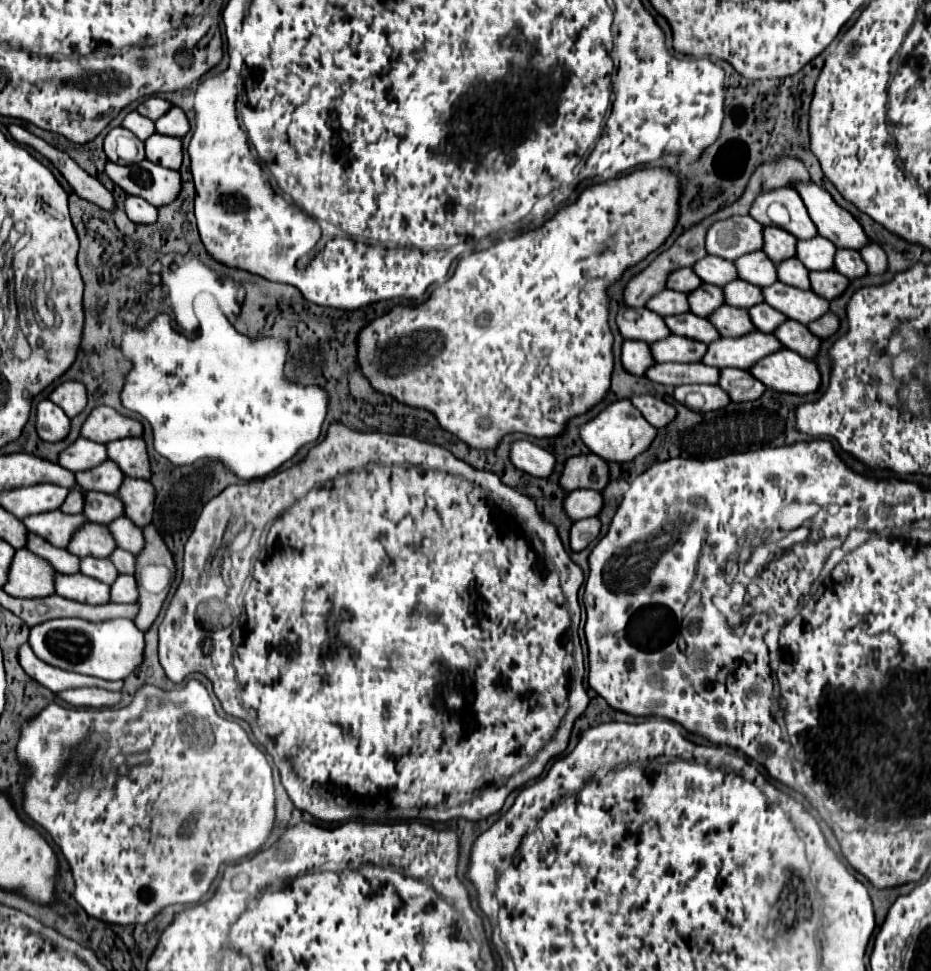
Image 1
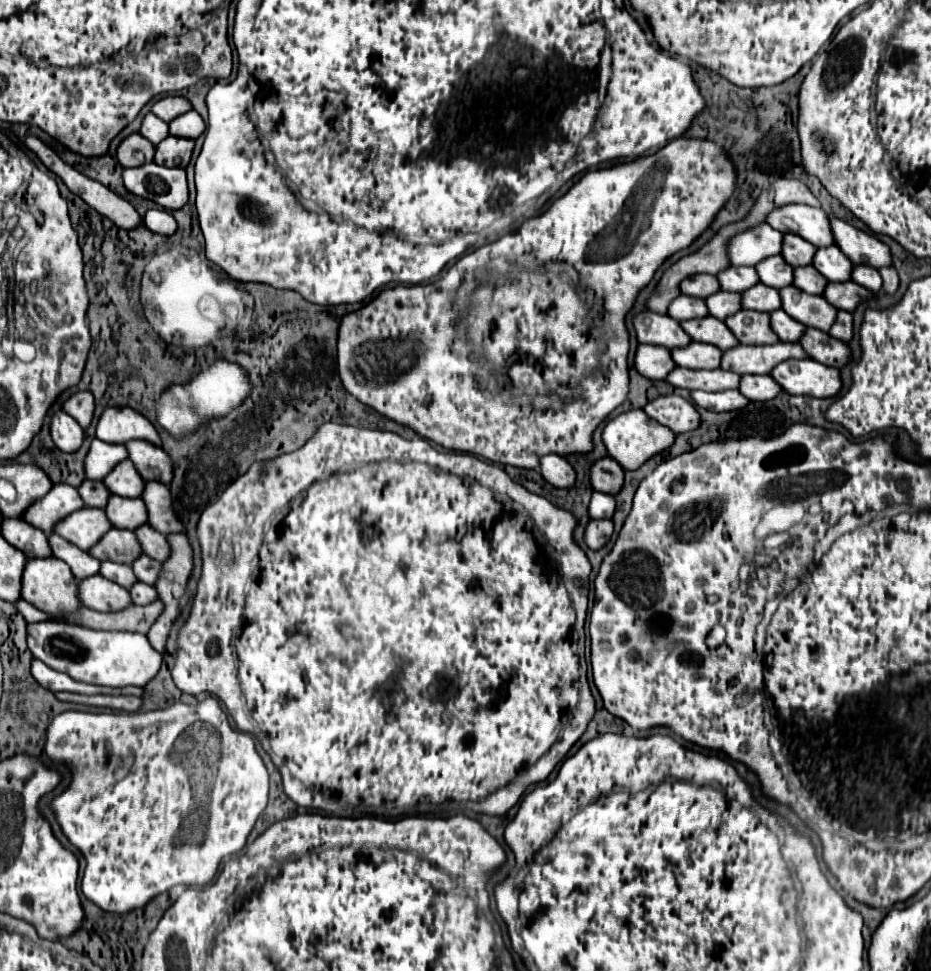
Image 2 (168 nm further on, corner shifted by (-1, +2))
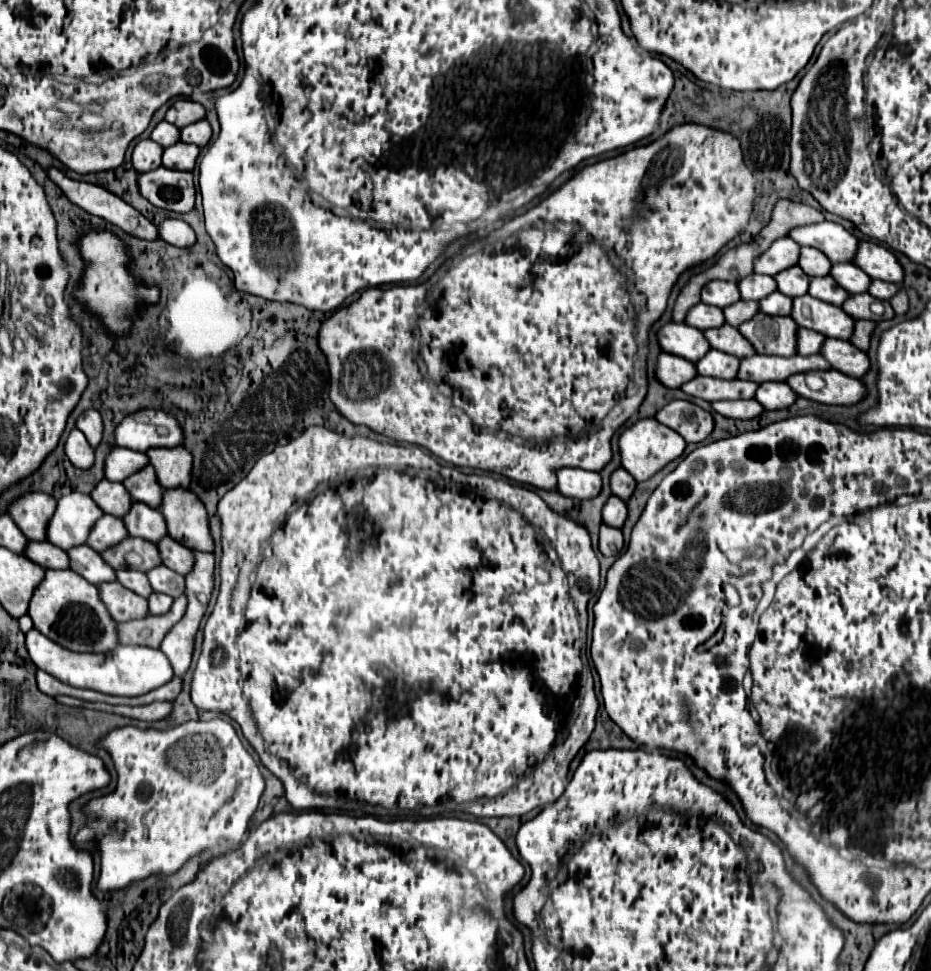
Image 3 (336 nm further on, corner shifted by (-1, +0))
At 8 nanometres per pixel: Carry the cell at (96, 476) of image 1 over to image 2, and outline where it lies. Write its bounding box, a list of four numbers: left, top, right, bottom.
[104,459,146,497]

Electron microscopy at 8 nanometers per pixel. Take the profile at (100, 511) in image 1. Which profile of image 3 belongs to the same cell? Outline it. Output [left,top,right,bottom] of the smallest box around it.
[122,503,166,543]

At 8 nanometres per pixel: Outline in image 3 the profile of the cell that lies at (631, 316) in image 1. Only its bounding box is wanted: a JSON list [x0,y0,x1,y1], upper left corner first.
[658,323,710,363]

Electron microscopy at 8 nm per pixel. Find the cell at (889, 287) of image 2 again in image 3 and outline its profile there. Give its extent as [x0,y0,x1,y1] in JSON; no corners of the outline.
[890,287,908,315]

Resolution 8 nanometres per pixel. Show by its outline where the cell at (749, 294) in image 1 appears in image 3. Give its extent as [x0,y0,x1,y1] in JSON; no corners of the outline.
[758,291,792,315]

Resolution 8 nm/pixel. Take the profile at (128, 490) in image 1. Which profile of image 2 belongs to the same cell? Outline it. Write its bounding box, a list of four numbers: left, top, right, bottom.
[142,481,184,533]

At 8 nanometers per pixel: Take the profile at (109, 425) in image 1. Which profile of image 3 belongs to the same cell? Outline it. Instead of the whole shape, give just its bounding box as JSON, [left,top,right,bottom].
[114,409,182,451]

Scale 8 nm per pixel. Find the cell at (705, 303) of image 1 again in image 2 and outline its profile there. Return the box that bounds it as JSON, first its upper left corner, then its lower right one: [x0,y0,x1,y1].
[706,291,742,319]

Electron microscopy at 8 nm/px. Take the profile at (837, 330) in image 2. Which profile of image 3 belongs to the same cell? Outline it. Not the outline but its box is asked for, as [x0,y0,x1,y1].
[850,321,874,351]

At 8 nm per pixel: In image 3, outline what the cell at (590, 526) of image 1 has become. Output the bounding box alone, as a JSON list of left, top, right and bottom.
[600,525,624,557]

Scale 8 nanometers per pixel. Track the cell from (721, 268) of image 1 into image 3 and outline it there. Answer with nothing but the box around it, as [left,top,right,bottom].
[738,273,776,301]

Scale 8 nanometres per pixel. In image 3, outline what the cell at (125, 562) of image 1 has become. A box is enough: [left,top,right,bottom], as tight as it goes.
[146,565,184,597]

